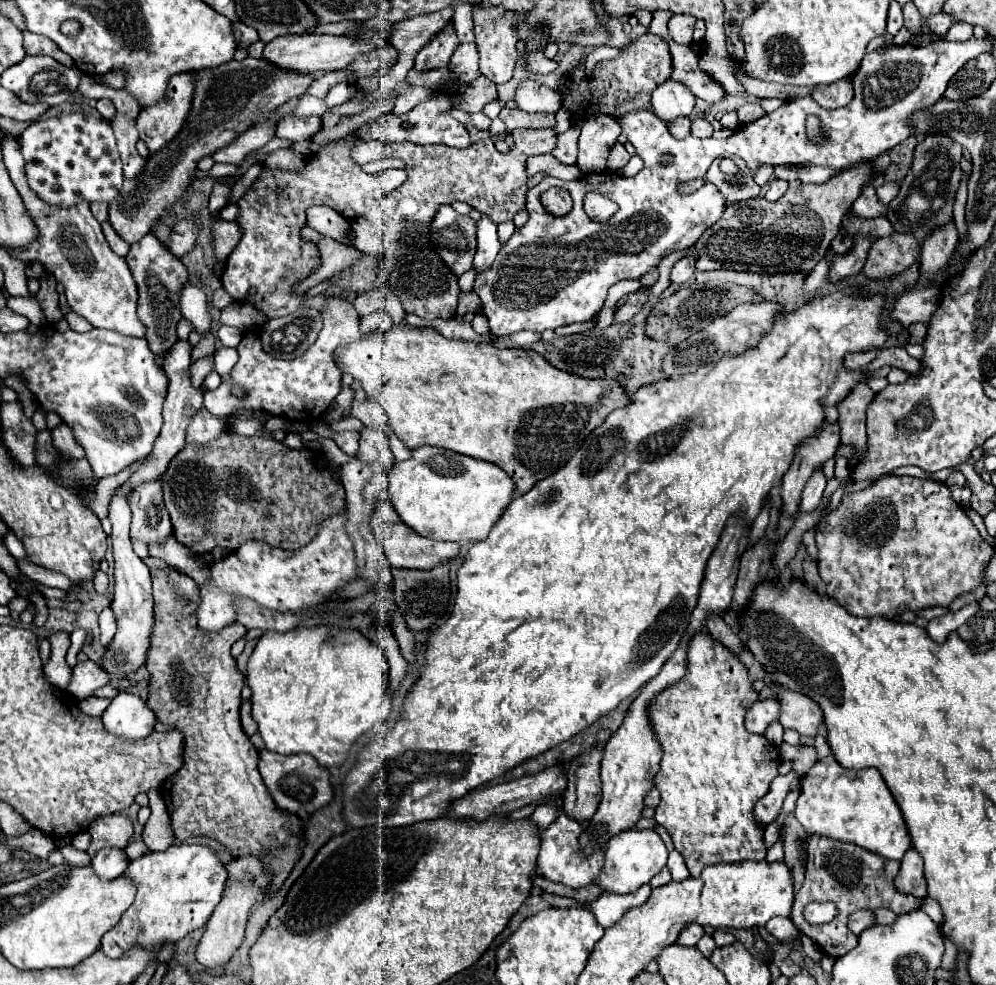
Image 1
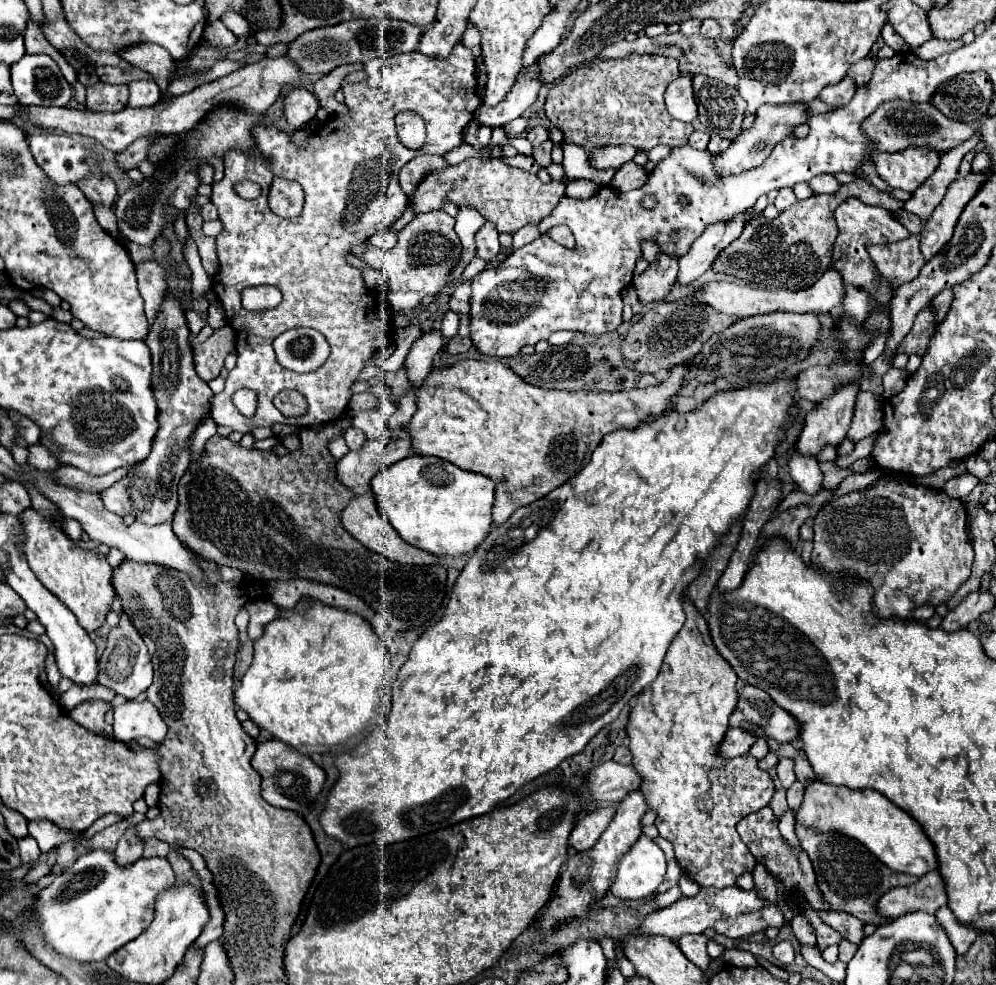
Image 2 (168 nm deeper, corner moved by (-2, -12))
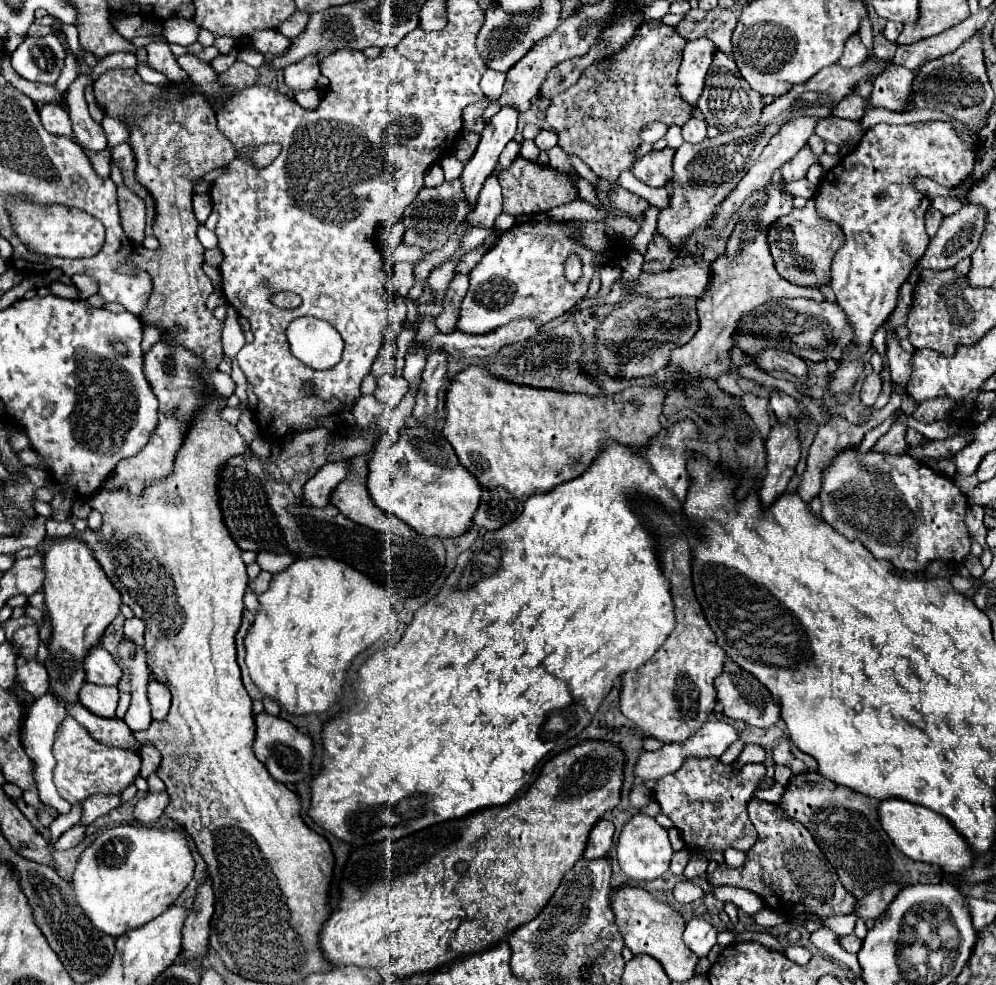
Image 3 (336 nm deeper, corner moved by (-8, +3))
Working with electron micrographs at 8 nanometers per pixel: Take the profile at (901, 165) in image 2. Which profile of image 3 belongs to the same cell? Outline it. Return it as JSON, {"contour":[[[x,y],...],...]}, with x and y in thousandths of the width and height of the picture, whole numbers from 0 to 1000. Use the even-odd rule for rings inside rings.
{"contour":[[[936,123],[932,127],[882,125],[867,135],[863,147],[855,155],[851,155],[837,172],[833,172],[829,176],[829,182],[823,186],[817,200],[819,214],[825,222],[837,224],[849,241],[849,249],[837,259],[833,289],[837,293],[839,308],[847,314],[859,338],[859,350],[849,356],[843,375],[833,385],[833,393],[845,409],[849,407],[849,399],[855,395],[857,387],[867,375],[863,362],[873,354],[878,336],[900,314],[904,289],[910,285],[912,277],[920,271],[922,263],[928,259],[934,247],[934,241],[928,235],[928,216],[934,212],[934,202],[930,202],[930,198],[920,192],[918,180],[934,180],[944,188],[960,190],[976,176],[982,151],[984,147],[968,145],[952,123]]]}

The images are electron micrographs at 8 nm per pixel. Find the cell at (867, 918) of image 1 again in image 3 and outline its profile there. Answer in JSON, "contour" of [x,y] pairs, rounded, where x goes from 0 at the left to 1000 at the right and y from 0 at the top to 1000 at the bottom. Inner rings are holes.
{"contour":[[[755,811],[751,815],[751,827],[761,844],[761,854],[753,864],[749,864],[749,874],[745,880],[733,880],[727,874],[721,876],[719,884],[711,888],[711,896],[715,901],[733,898],[751,903],[759,907],[771,923],[783,929],[817,927],[821,931],[837,931],[853,929],[857,925],[859,911],[847,903],[839,888],[839,882],[831,876],[805,836],[791,831],[789,825],[781,821],[781,817],[761,811]]]}

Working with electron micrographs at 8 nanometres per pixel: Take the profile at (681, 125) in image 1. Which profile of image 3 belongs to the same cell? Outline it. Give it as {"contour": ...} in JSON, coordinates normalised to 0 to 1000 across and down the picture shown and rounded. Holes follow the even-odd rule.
{"contour":[[[663,19],[649,21],[635,42],[618,56],[614,66],[610,68],[610,74],[602,74],[600,66],[594,66],[588,74],[584,74],[582,82],[578,82],[568,94],[562,94],[552,103],[552,109],[548,113],[550,127],[560,135],[560,147],[568,157],[578,157],[582,163],[586,163],[600,180],[606,184],[620,188],[620,180],[624,174],[633,174],[635,165],[639,163],[637,157],[633,157],[639,149],[643,149],[643,133],[655,125],[665,123],[669,127],[687,127],[693,121],[695,107],[691,107],[679,88],[679,76],[685,62],[685,50],[689,46],[689,40],[685,40],[679,31],[679,27],[667,25]]]}

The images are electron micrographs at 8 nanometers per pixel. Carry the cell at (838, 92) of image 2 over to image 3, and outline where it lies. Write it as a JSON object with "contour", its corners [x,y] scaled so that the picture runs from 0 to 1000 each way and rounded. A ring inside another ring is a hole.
{"contour":[[[857,34],[857,36],[849,42],[847,54],[845,54],[845,58],[843,58],[841,64],[843,64],[847,70],[851,70],[851,68],[857,68],[857,66],[863,66],[865,62],[869,62],[869,58],[871,58],[871,52],[869,52],[869,48],[865,46],[863,36]]]}

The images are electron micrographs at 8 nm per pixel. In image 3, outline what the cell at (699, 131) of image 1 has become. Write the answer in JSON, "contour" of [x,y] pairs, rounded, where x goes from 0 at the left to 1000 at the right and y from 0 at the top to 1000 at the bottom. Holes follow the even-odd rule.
{"contour":[[[693,119],[687,127],[685,127],[685,139],[691,145],[701,145],[709,139],[709,123],[707,121],[699,121]]]}

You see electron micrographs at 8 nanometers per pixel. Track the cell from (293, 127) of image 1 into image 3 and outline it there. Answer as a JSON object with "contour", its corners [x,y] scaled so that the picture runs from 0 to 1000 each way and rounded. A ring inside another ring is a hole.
{"contour":[[[313,54],[309,58],[305,58],[299,64],[293,64],[285,70],[285,78],[287,78],[287,86],[297,92],[297,90],[315,90],[317,88],[317,80],[321,76],[319,70],[319,54]]]}

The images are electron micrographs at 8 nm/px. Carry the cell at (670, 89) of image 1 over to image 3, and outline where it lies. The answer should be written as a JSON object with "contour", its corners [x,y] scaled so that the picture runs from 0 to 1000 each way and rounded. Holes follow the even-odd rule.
{"contour":[[[711,38],[691,42],[687,48],[687,60],[681,72],[681,90],[685,94],[685,101],[691,103],[693,107],[699,107],[705,94],[707,78],[715,64],[717,54],[719,48]]]}

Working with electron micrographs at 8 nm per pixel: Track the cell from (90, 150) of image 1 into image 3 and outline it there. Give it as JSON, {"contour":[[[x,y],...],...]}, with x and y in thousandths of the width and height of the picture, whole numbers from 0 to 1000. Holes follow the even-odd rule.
{"contour":[[[46,105],[40,109],[40,121],[50,135],[72,139],[72,123],[58,105]]]}

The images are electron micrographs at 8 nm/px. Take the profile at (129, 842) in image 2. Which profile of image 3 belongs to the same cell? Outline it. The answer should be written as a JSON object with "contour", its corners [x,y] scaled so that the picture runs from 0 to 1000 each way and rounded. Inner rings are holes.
{"contour":[[[149,803],[149,805],[137,815],[137,821],[135,821],[137,834],[139,834],[141,838],[147,838],[147,840],[157,838],[159,829],[165,825],[169,813],[171,813],[171,809],[169,809],[167,803],[161,803],[161,805]]]}

